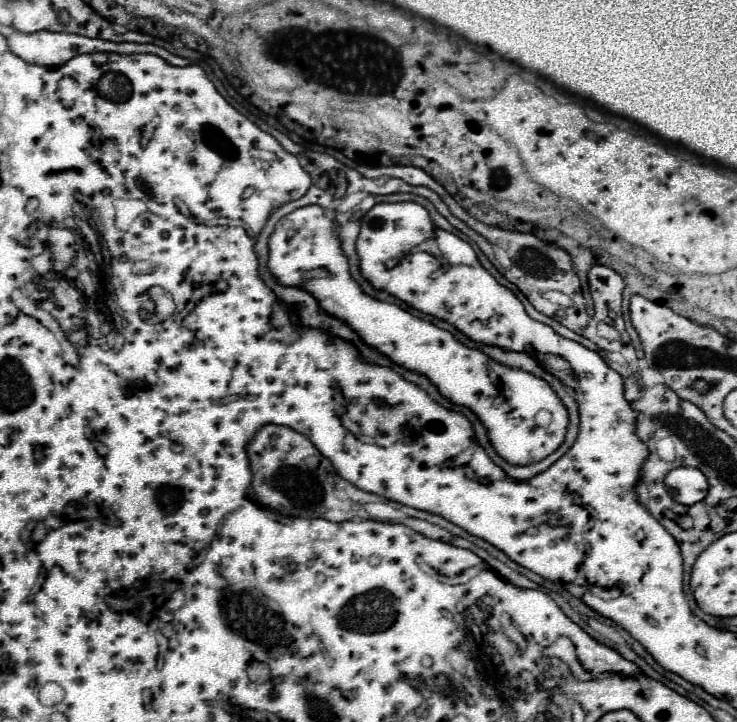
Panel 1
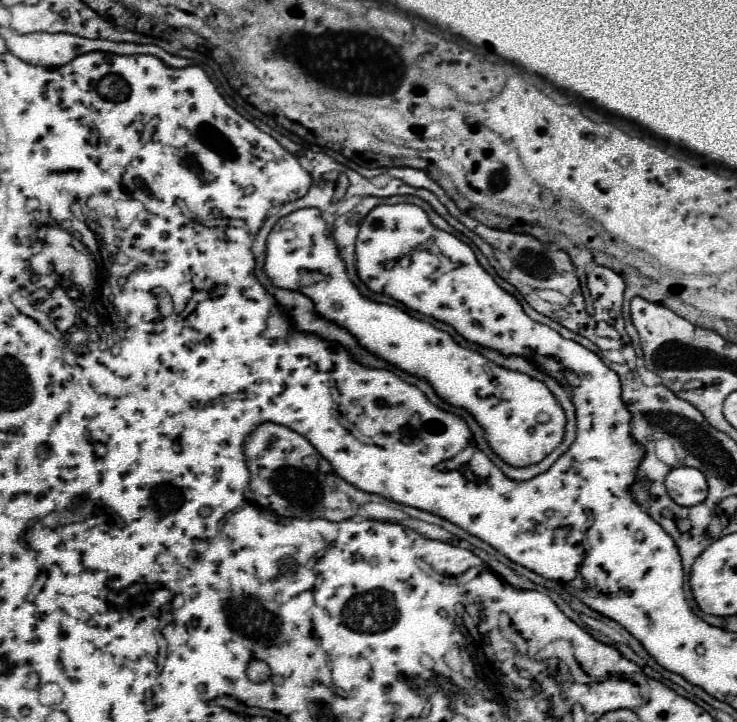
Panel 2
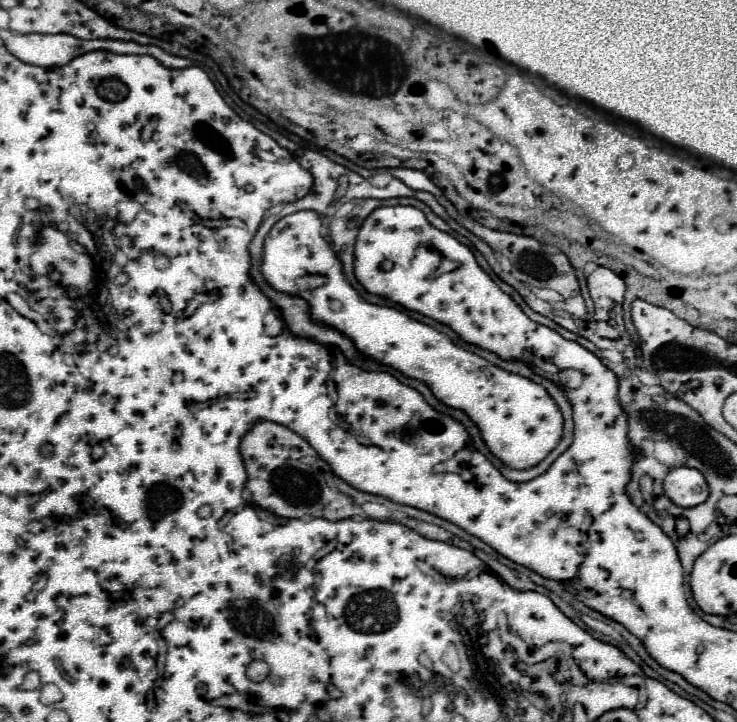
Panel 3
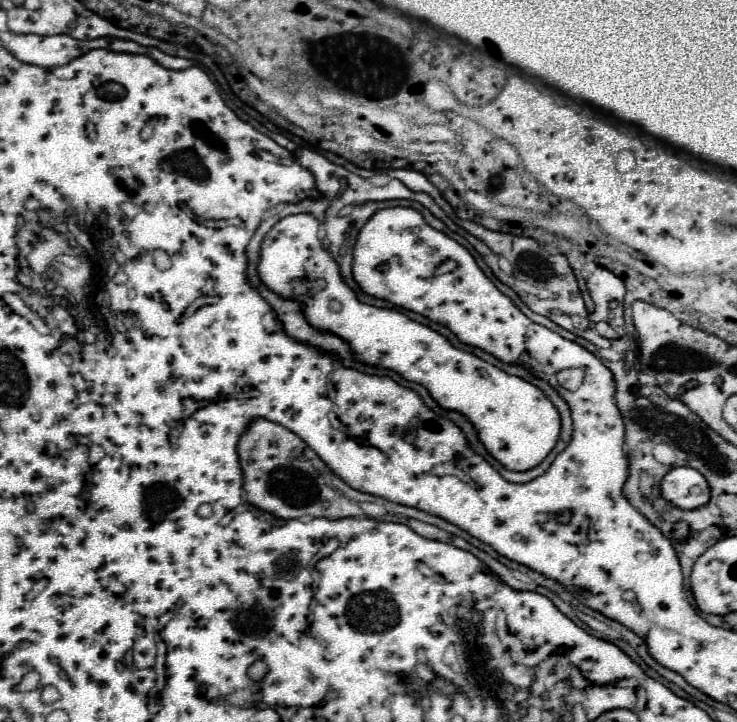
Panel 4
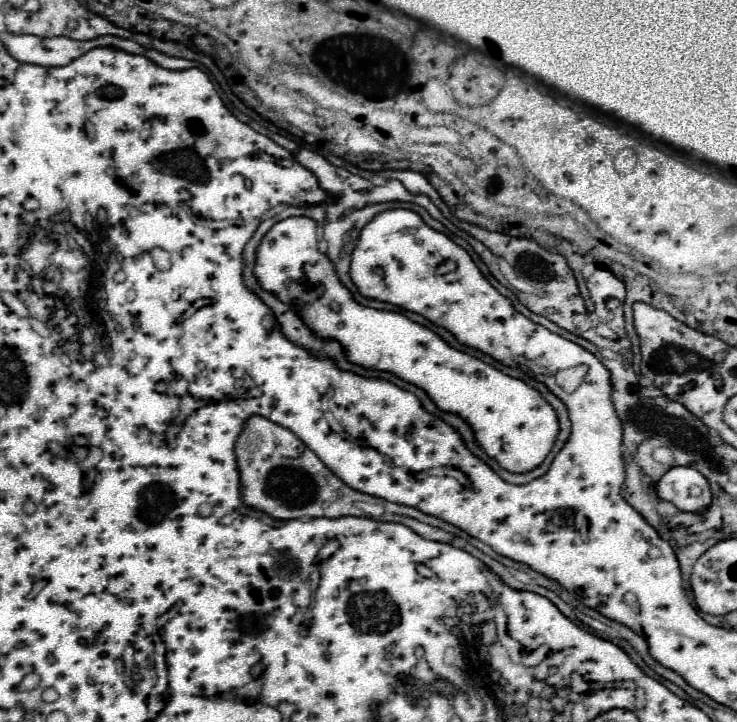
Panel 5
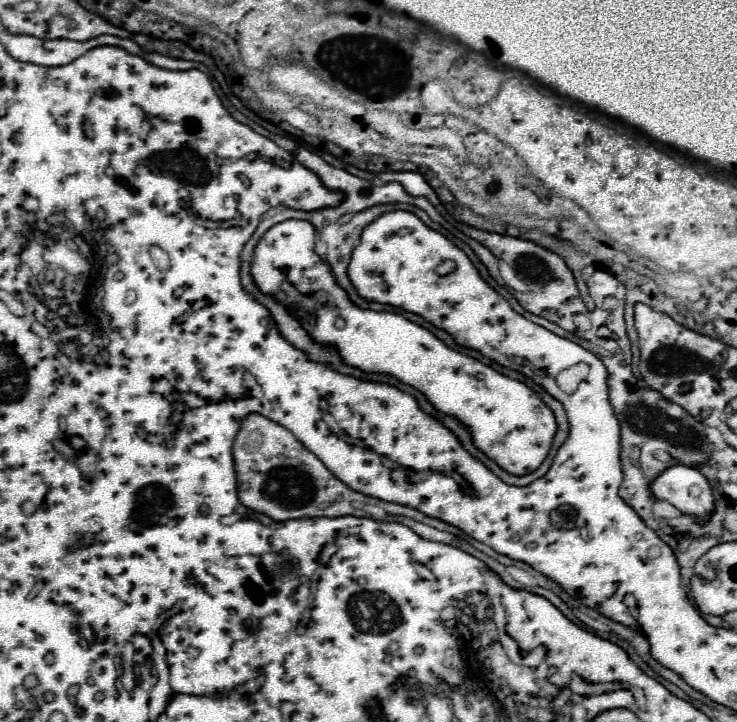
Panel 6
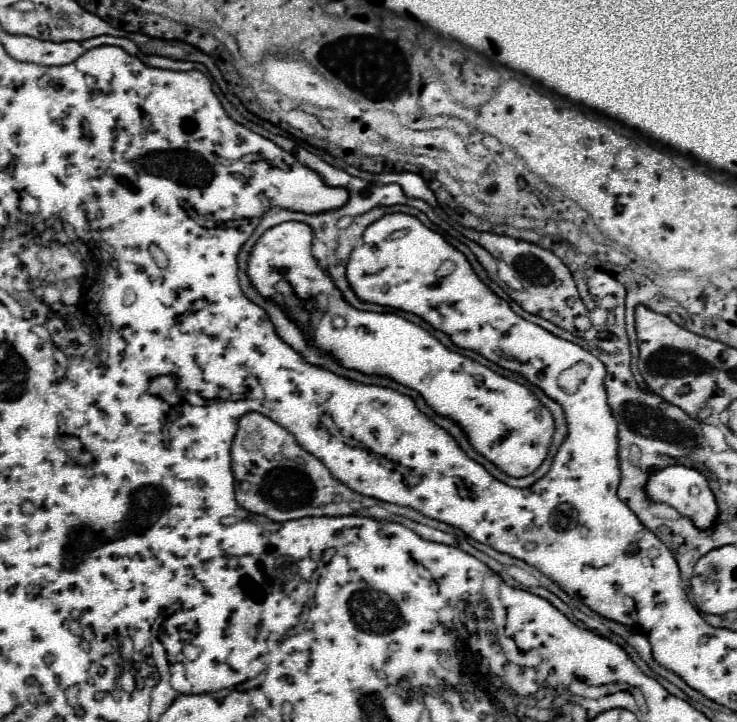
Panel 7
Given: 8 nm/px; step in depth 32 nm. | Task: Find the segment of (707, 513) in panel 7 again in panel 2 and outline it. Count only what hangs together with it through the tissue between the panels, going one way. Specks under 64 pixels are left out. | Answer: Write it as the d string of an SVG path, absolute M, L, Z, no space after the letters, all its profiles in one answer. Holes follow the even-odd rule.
M688 466L670 470L670 474L666 476L666 490L672 496L672 500L680 506L700 504L708 496L708 484L706 484L704 474L698 470L698 486L696 486L696 480L694 480L694 484L692 484L692 480L688 480Z

